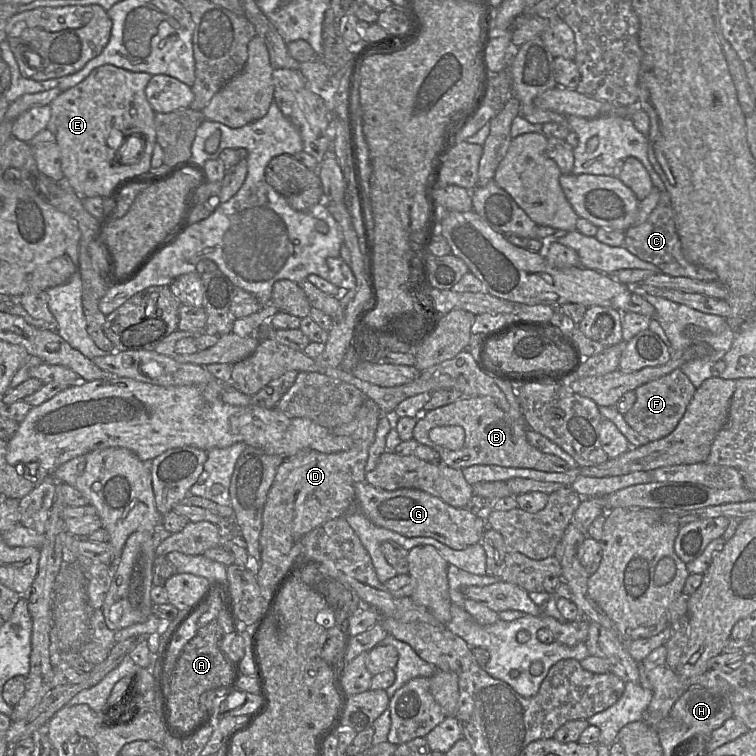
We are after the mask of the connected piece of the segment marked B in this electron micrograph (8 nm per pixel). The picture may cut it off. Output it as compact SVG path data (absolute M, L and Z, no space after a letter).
M486 396L462 397L448 405L424 411L417 419L413 438L436 450L441 461L454 469L473 465L497 465L510 468L534 469L542 472L564 473L571 468L553 454L543 453L526 438L524 422L512 419L496 402Z

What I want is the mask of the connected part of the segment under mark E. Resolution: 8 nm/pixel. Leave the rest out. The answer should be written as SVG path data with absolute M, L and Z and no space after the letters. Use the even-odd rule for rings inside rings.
M111 64L102 65L51 102L47 129L55 135L60 148L61 167L67 185L82 198L106 198L119 180L145 174L152 168L152 154L157 143L156 112L146 96L146 87L152 76ZM135 137L142 139L141 153L137 158L124 159L123 154L129 144L135 142Z

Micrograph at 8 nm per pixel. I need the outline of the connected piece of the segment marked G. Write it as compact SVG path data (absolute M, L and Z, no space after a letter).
M364 482L355 484L353 507L373 524L397 532L405 537L431 537L444 545L462 550L480 543L487 528L487 520L464 508L456 508L442 499L418 489L388 491Z

